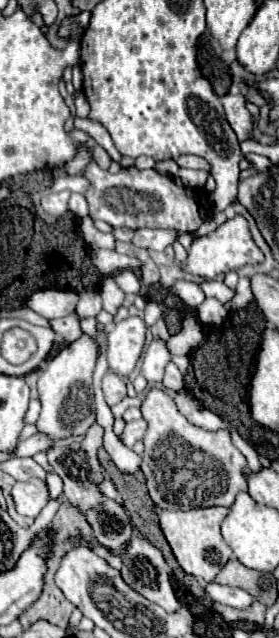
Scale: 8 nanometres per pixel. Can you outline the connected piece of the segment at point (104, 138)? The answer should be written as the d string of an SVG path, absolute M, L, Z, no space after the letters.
M74 118L74 128L80 130L80 132L84 132L84 134L88 134L90 138L94 138L108 152L112 161L121 161L122 155L116 149L112 138L110 138L110 134L106 132L106 128L100 122L90 120L90 118Z

